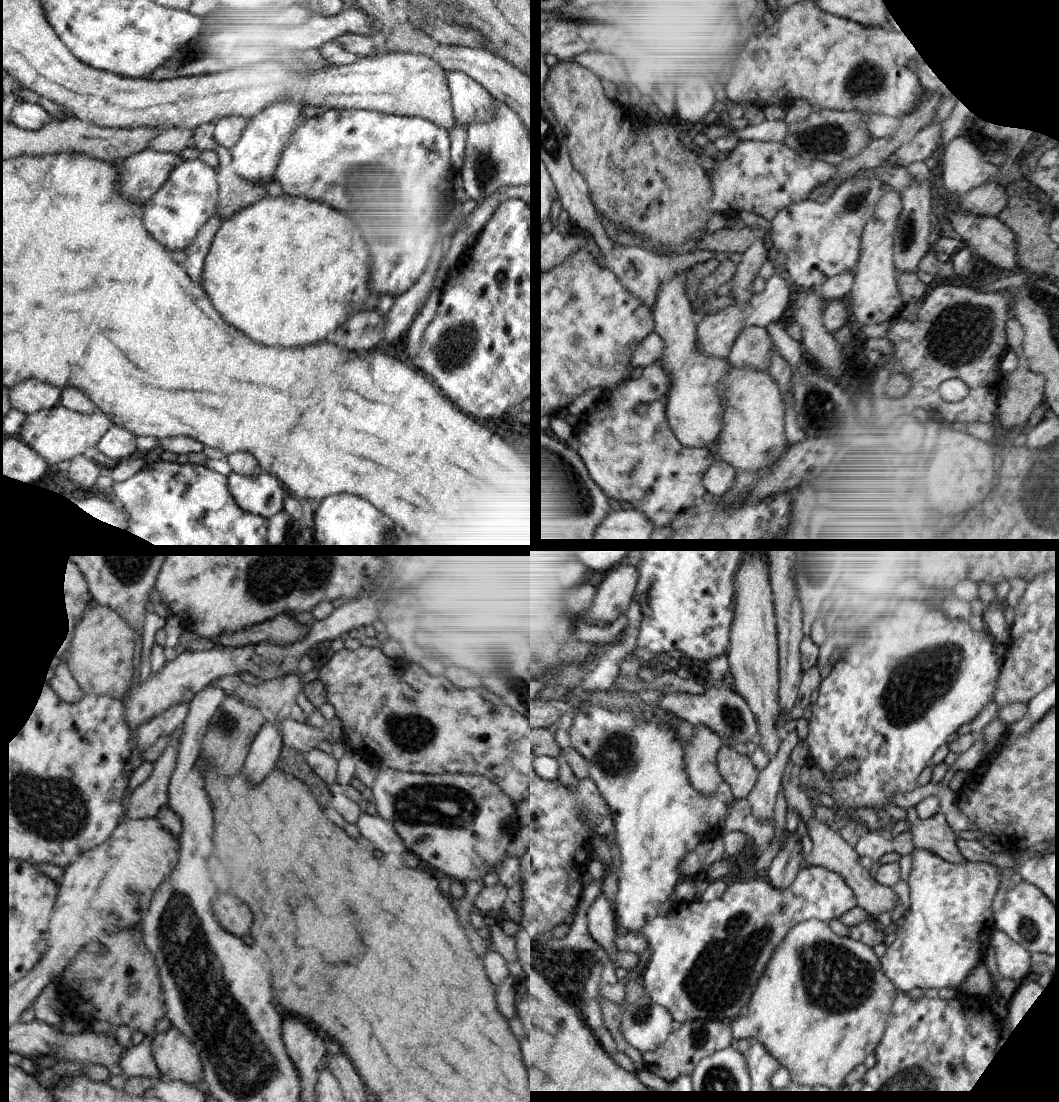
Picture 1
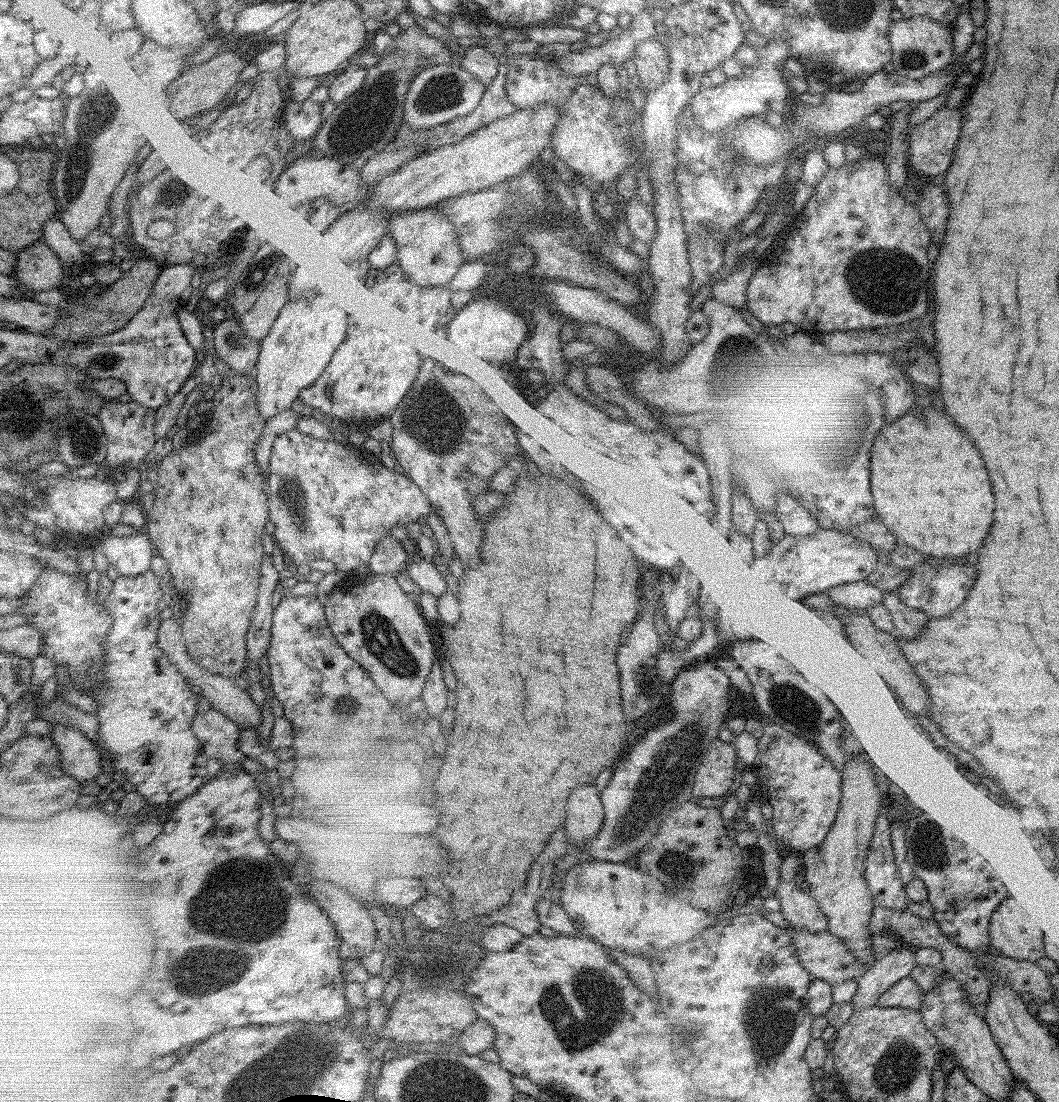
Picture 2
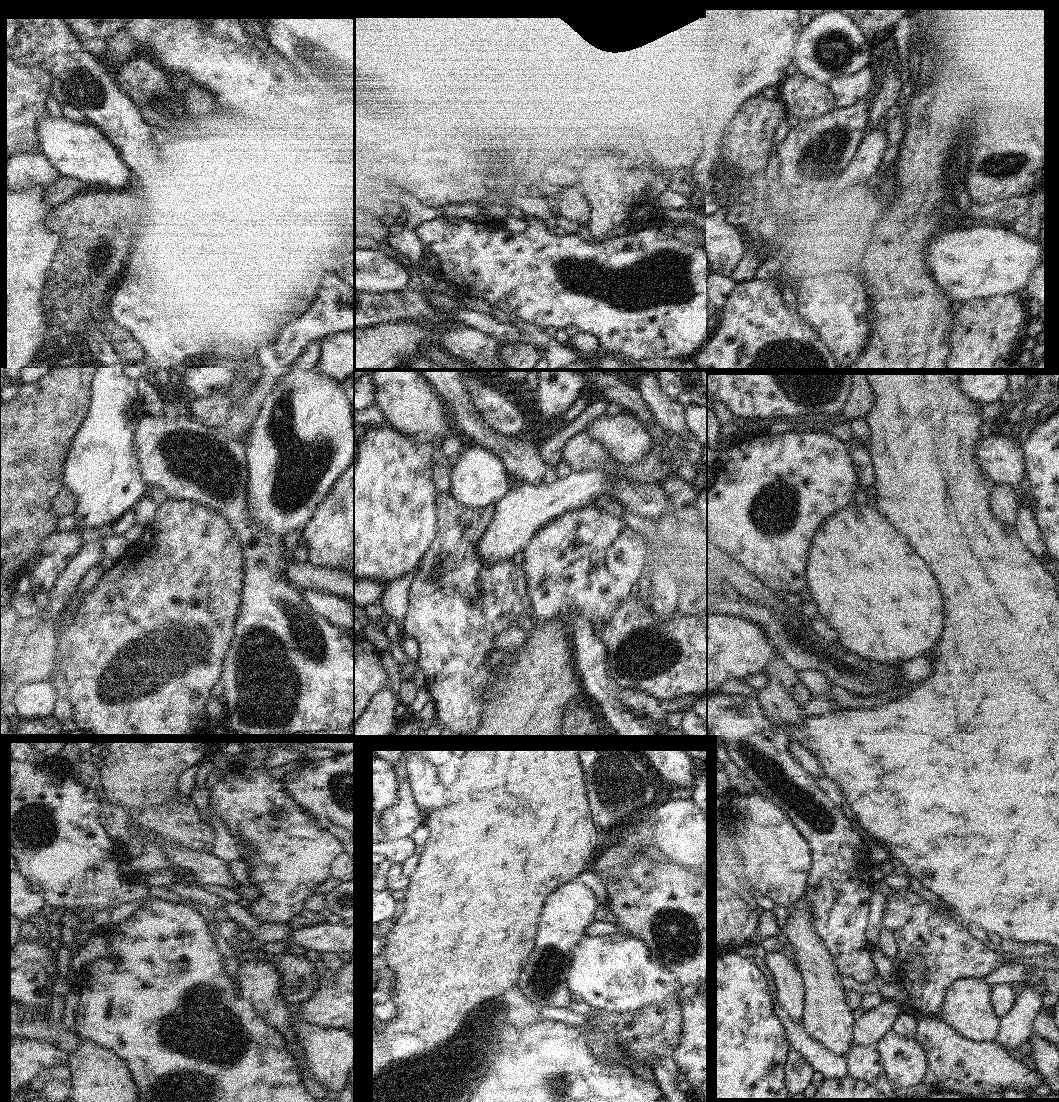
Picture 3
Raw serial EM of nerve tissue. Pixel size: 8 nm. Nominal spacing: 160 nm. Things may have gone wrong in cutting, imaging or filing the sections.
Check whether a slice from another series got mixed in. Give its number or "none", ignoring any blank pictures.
none

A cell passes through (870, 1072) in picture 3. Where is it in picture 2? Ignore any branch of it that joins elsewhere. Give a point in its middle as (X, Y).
(904, 993)

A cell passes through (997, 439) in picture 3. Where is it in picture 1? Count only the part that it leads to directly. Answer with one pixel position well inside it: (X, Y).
(262, 495)

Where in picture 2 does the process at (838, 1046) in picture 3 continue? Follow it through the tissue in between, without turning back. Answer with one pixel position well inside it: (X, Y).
(835, 867)

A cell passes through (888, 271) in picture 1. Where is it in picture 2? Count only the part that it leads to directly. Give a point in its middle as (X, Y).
(171, 282)

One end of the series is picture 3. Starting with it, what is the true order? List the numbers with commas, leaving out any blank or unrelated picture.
3, 2, 1

